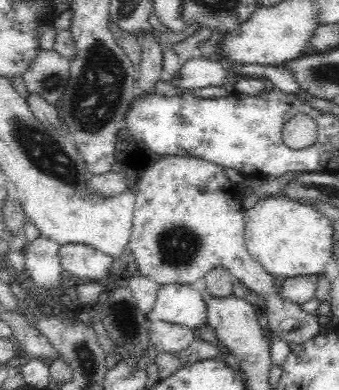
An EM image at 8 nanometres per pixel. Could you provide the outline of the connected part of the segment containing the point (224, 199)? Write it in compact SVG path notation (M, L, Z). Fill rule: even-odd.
M165 155L149 167L133 187L136 196L132 233L128 246L136 257L138 269L157 285L193 285L217 266L225 267L234 279L240 280L246 289L265 299L269 331L283 342L304 344L322 333L317 314L308 314L302 306L282 296L282 288L276 287L274 277L249 256L244 237L244 215L238 183L233 182L224 168L193 156Z

